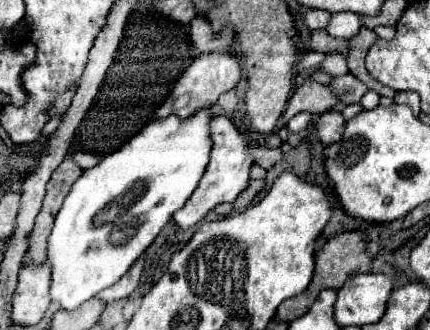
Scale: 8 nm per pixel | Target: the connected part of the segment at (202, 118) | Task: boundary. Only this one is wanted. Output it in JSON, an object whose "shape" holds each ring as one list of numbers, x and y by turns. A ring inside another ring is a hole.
{"shape":[[199,109,189,119,181,119,177,115,169,115,145,125,133,139,129,139,121,149,107,155,99,165,87,169,75,183,71,193,65,197,61,211,55,217,55,225,49,237,47,259,53,265,53,281,51,281,51,299,61,305,61,309,77,309,83,301,95,297,99,291,111,287,119,281,127,269,145,253,145,249,153,243,159,231,171,221,173,213,181,209,195,187,199,185,211,155,211,109],[129,193,129,201,123,197],[97,217,105,217,109,221,97,223],[113,233,121,233,123,239,119,243,113,241]]}

